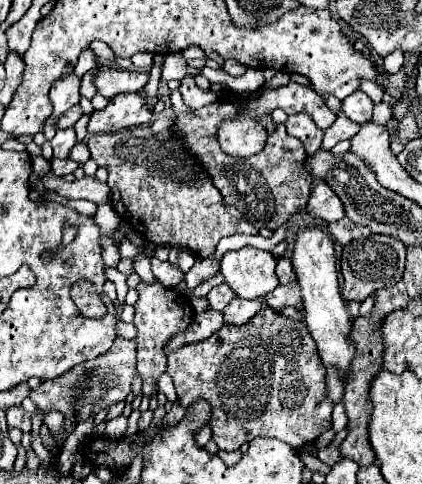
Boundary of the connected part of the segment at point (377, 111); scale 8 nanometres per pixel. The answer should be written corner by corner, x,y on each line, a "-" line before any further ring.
384,102
374,106
372,120
383,127
387,127
388,121
392,118
391,108

